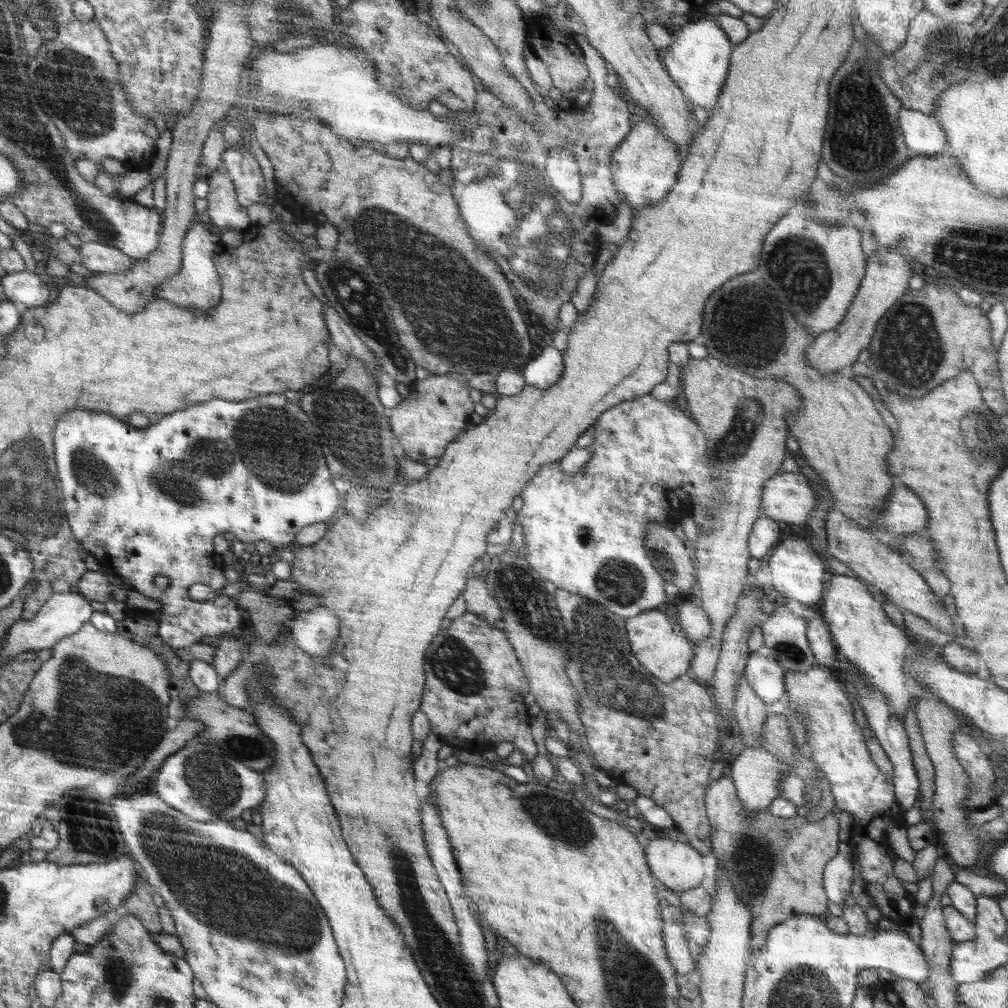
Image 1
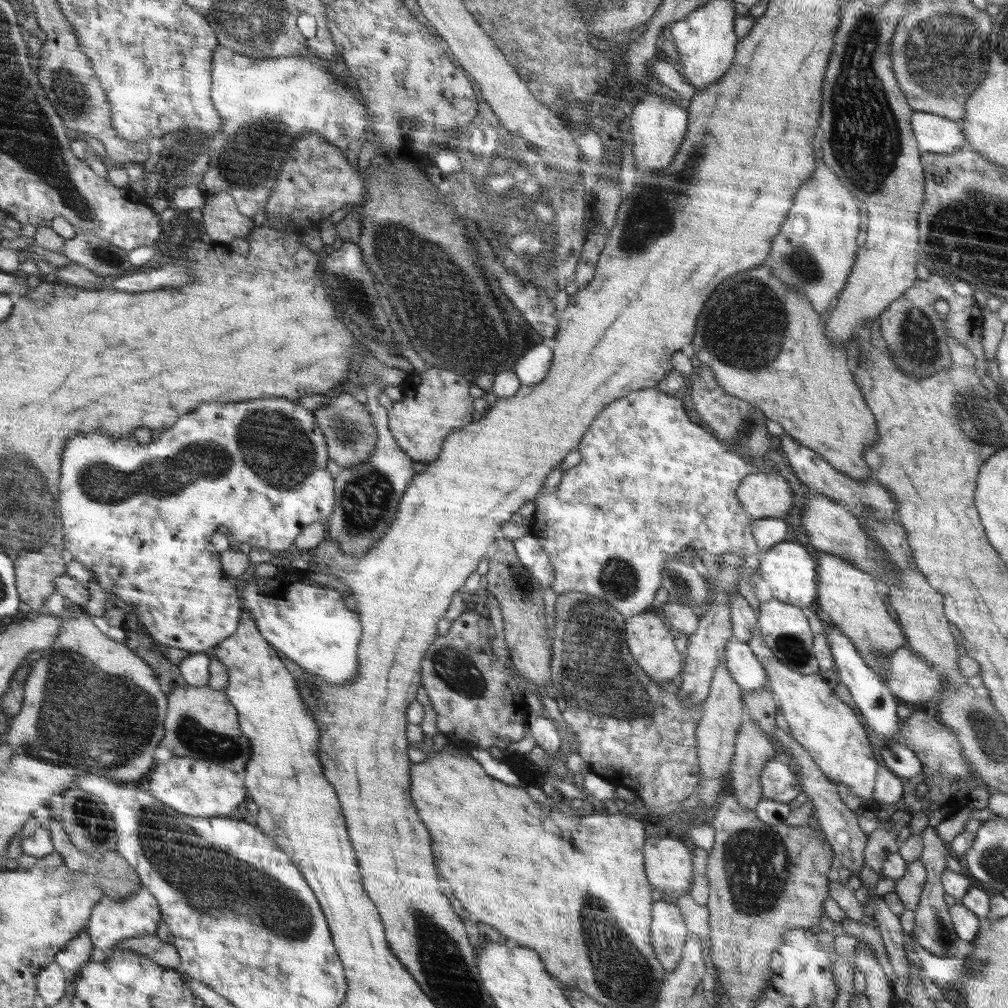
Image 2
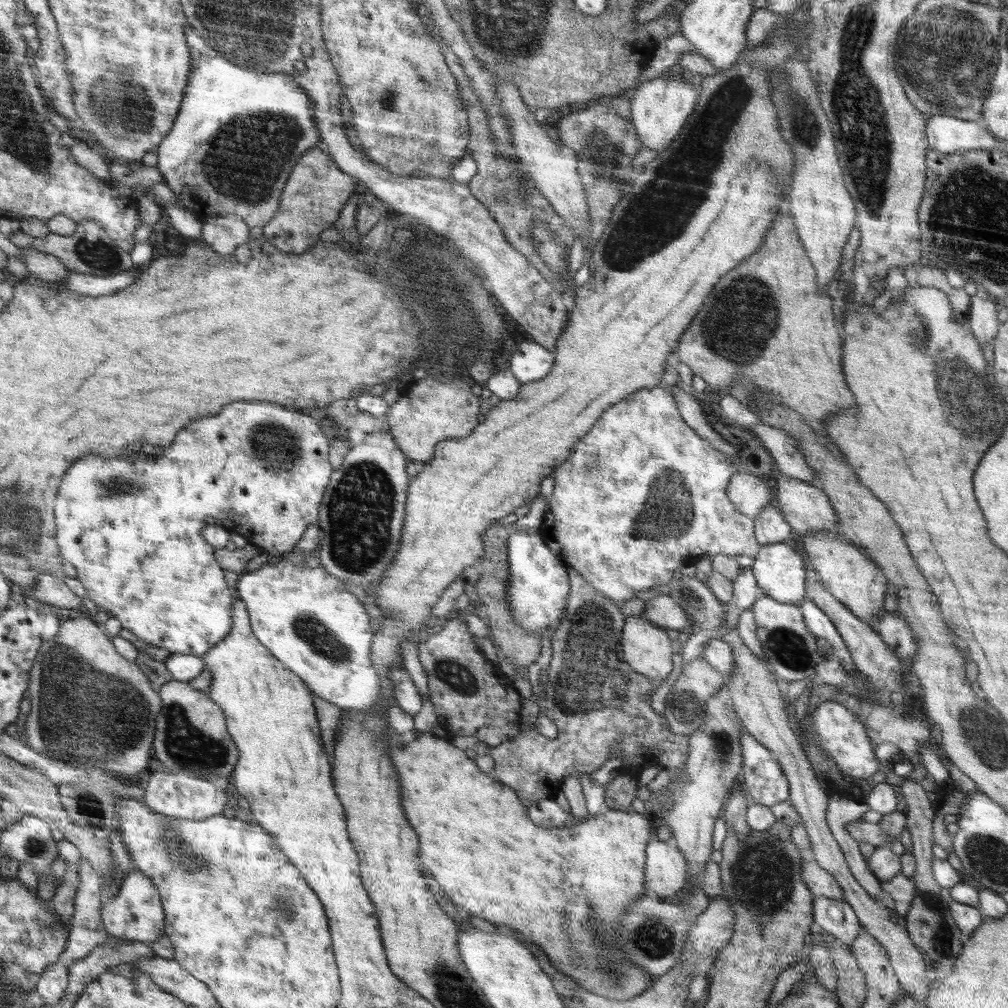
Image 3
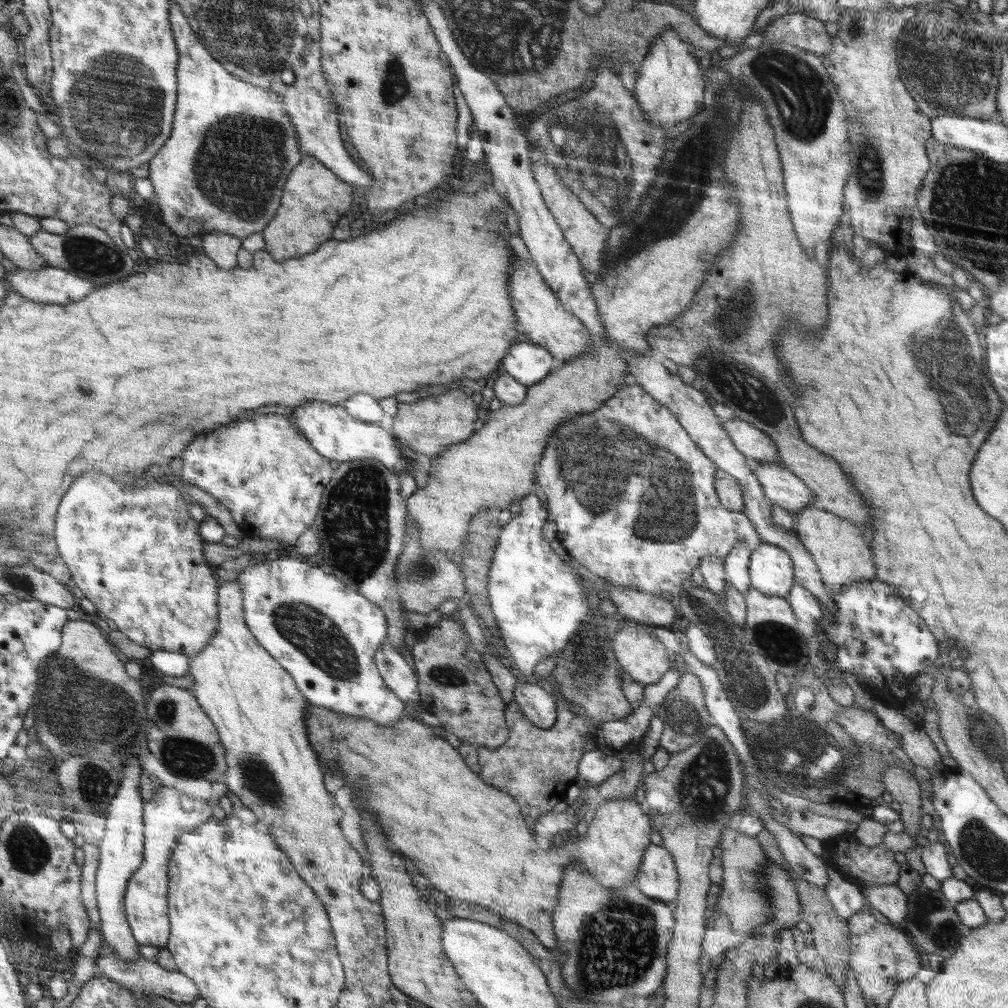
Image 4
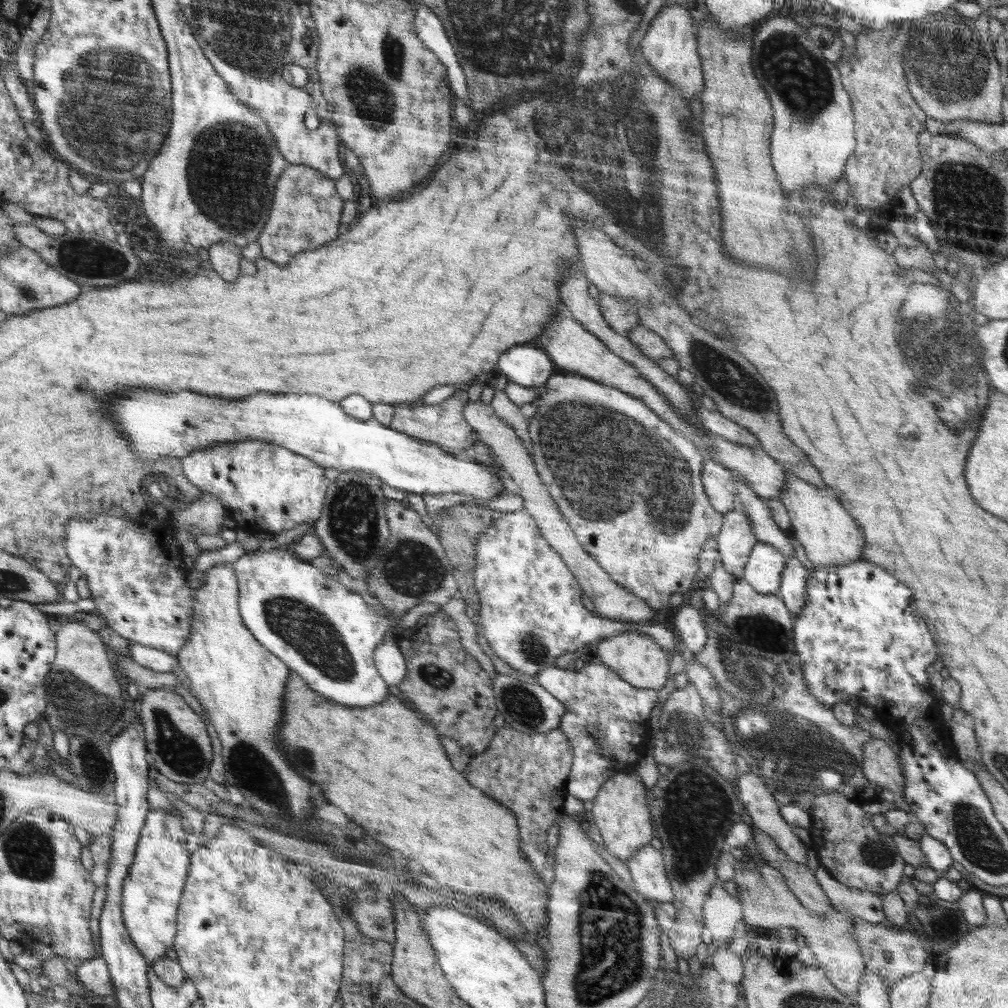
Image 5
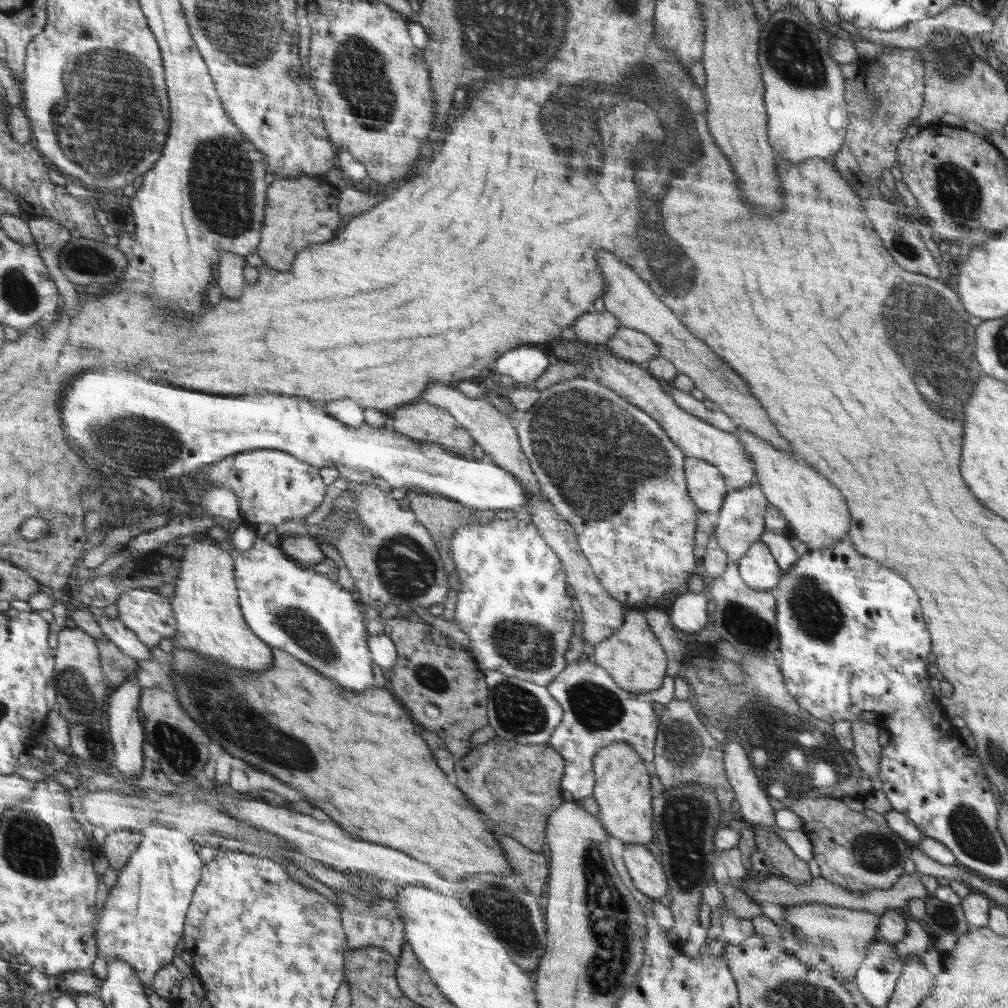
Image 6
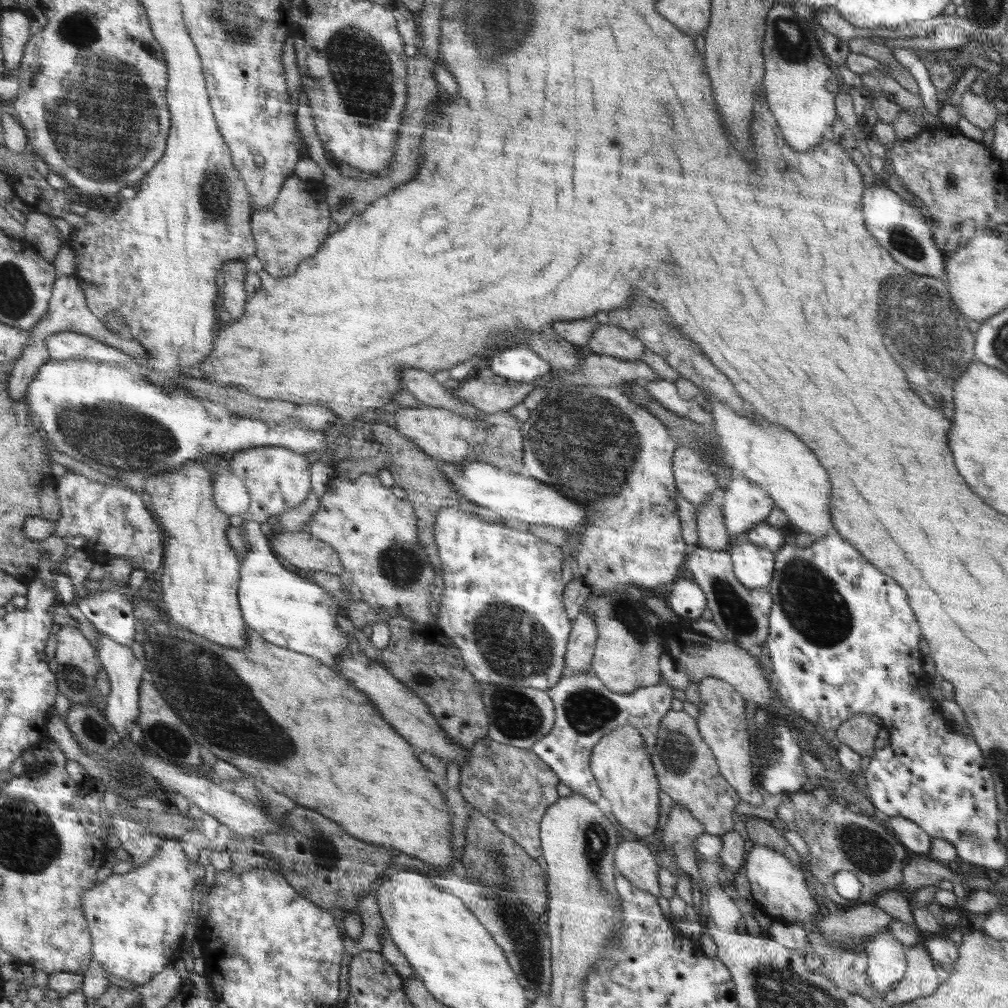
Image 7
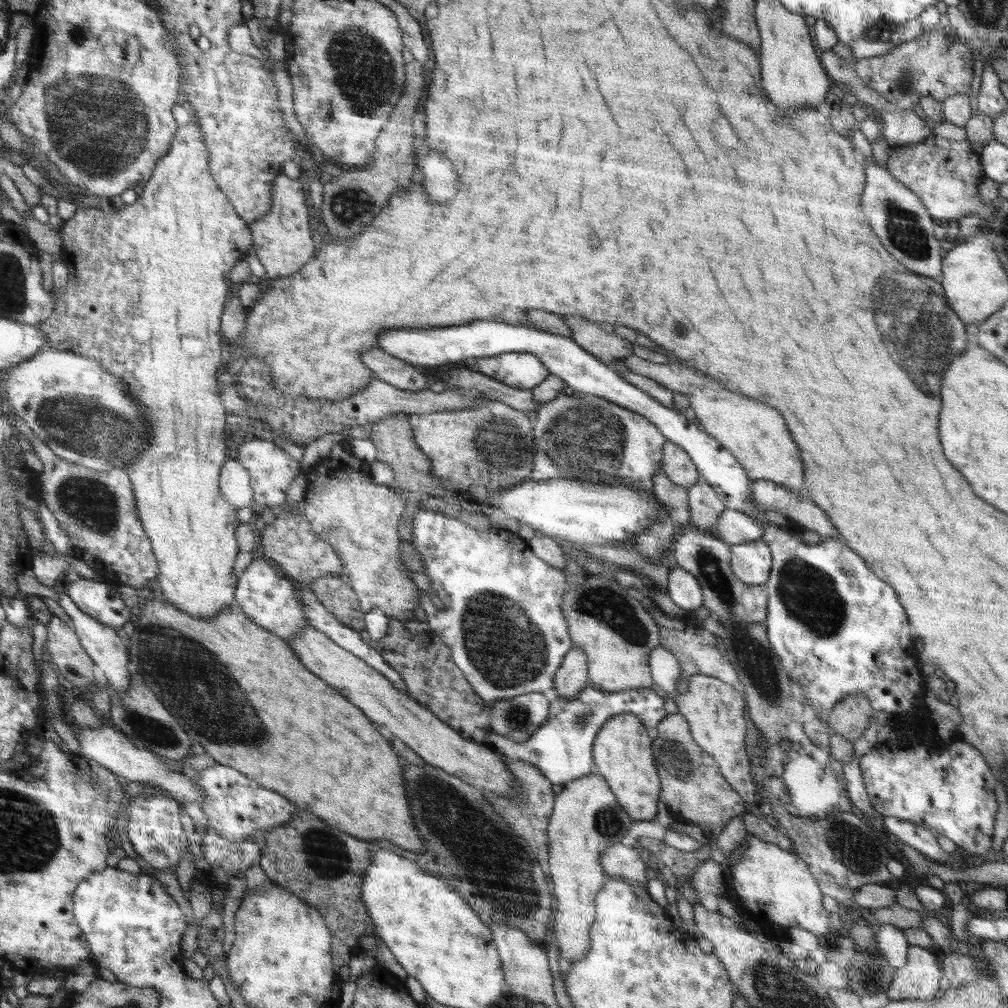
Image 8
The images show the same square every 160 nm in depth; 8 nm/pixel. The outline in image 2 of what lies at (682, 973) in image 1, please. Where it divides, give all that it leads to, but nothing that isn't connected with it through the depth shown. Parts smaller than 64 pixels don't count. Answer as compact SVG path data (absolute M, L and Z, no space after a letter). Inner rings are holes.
M656 901L653 906L652 928L652 945L657 959L661 961L661 965L667 972L672 972L684 958L685 944L689 939L685 916L675 902Z

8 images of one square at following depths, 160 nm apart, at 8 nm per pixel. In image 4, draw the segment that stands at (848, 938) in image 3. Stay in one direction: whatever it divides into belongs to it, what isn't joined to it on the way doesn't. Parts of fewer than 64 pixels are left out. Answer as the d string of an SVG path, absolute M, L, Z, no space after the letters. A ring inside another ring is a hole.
M830 869L828 873L828 882L825 886L826 894L839 917L847 922L854 913L862 910L865 898L854 882L848 882L843 875L838 874L835 870Z

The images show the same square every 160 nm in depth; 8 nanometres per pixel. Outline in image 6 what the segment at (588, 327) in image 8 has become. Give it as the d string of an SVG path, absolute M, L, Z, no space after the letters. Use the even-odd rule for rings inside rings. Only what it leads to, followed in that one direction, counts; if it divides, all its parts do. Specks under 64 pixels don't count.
M622 325L606 344L612 355L641 365L659 355L656 343L647 334Z

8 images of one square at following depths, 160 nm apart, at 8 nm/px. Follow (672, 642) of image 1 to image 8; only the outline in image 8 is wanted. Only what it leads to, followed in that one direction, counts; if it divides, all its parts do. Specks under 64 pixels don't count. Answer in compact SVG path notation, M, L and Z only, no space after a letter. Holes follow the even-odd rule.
M611 575L587 576L581 585L565 590L561 604L566 624L570 624L570 640L573 640L576 649L582 649L588 659L590 686L605 692L654 687L648 662L652 650L660 646L660 628L642 603L628 594L627 588Z

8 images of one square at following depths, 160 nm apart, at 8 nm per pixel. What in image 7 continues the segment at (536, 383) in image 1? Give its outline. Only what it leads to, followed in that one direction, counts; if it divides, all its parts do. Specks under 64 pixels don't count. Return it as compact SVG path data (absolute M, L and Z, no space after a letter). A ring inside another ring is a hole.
M524 346L501 349L489 357L485 364L495 375L518 382L530 382L552 369L548 360L542 360L536 352Z

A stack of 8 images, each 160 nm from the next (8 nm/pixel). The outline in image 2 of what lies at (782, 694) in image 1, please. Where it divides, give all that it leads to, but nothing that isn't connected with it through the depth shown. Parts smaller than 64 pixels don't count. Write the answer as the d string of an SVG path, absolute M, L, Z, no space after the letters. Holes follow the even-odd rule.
M731 638L726 643L722 658L726 663L726 669L730 670L730 677L734 678L742 689L748 693L764 690L764 688L770 690L768 675L746 642Z

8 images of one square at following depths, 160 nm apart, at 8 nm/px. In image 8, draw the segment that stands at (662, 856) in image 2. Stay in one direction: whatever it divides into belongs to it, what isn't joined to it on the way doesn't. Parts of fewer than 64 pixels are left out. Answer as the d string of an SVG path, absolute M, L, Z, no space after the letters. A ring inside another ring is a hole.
M622 843L609 846L600 856L600 865L606 876L622 879L632 878L632 882L648 882L646 866L643 858L638 856L634 846L624 846Z

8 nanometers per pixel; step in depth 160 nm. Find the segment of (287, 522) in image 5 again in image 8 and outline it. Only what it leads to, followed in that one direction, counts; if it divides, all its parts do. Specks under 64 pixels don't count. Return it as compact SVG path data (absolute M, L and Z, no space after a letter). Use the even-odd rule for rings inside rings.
M268 436L266 438L246 438L238 450L236 460L248 470L251 485L253 488L253 506L258 511L272 508L274 505L286 502L286 490L292 480L302 473L302 466L299 462L289 456L281 447L277 447L274 441Z

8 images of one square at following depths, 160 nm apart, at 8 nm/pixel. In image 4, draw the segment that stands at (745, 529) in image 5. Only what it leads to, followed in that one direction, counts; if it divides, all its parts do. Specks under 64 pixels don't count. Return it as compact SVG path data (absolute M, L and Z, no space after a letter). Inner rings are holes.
M740 541L730 549L728 555L723 559L725 579L733 584L740 594L745 595L746 591L752 587L749 577L749 560L751 550L745 542Z

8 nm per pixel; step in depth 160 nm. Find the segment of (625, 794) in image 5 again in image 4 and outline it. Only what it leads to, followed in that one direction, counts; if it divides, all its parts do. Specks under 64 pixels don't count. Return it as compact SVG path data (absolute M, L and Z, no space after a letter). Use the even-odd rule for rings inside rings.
M310 704L307 706L307 708L308 718L306 718L306 729L309 731L309 740L311 742L314 740L314 752L318 752L318 760L322 760L322 766L328 766L328 768L338 768L338 770L342 770L342 774L344 774L344 778L346 778L346 786L350 786L350 788L352 788L352 790L356 790L356 792L360 790L360 794L366 794L366 796L362 796L362 798L364 798L364 802L366 802L366 806L368 806L368 812L370 812L370 814L374 814L374 816L378 818L378 824L382 826L382 830L384 830L384 834L390 838L390 842L394 842L393 846L402 852L404 856L408 856L408 858L412 858L412 860L416 862L416 868L422 872L422 876L426 876L426 878L428 878L428 880L430 880L430 882L432 882L432 884L438 888L438 890L446 892L446 894L448 894L448 896L452 896L452 898L460 898L460 900L464 900L464 902L476 902L476 904L480 904L480 906L484 906L484 908L488 908L488 910L492 908L492 912L500 914L502 918L514 918L514 922L518 922L518 924L522 924L524 928L529 929L548 949L552 949L557 946L556 930L552 930L552 914L554 914L554 906L556 906L556 902L558 902L558 900L556 900L556 898L558 898L558 886L560 886L558 882L564 878L564 866L566 866L566 864L576 864L584 867L593 876L593 878L598 878L598 880L600 880L600 882L606 888L620 888L624 885L628 885L630 882L634 882L637 872L640 871L641 860L644 858L645 854L644 850L646 850L646 847L648 847L648 844L650 844L650 836L652 836L653 826L650 826L651 820L648 820L648 816L646 816L646 814L640 810L640 804L635 800L634 797L618 798L618 800L608 800L602 804L596 805L593 808L593 819L588 822L589 827L587 835L577 839L576 843L574 843L573 838L572 842L564 841L560 847L553 849L551 847L551 849L546 852L546 850L540 850L540 848L538 848L538 844L536 844L536 840L534 840L534 836L532 836L532 832L530 832L529 825L525 823L524 814L521 812L521 807L516 801L514 801L514 798L510 796L510 794L504 793L502 790L496 789L494 786L486 784L486 782L481 779L478 773L474 772L473 769L471 769L469 765L465 763L464 757L460 752L457 751L456 748L452 747L452 745L450 745L450 743L448 743L445 738L436 736L434 731L432 731L432 729L428 725L425 725L422 721L415 720L413 716L407 714L404 718L402 718L402 720L398 720L398 724L392 724L392 726L380 726L378 722L374 722L374 720L366 720L366 718L354 718L354 716L346 716L346 714L340 713L338 713L338 716L336 716L334 711L331 711L330 709L321 709L318 705Z

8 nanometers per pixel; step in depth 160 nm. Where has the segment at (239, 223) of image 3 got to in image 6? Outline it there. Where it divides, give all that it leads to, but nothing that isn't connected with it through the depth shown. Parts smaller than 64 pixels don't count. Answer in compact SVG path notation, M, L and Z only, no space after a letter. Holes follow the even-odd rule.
M224 252L221 255L221 267L218 269L218 284L222 288L222 294L228 298L240 298L242 290L246 288L244 267L247 265L245 256L232 252Z

